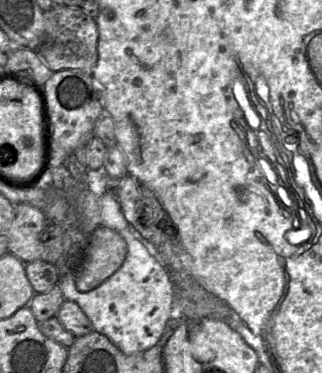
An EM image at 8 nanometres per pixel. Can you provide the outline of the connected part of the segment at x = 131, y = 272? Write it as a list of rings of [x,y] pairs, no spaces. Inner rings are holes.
[[[104,193],[98,199],[102,226],[107,226],[118,232],[126,241],[128,253],[121,267],[105,280],[101,285],[88,292],[80,292],[76,287],[75,273],[67,273],[60,277],[58,285],[65,300],[76,302],[93,324],[94,331],[99,332],[110,339],[125,354],[134,354],[145,351],[160,342],[168,320],[172,315],[173,307],[173,283],[167,269],[155,259],[143,245],[136,239],[129,228],[120,203],[116,197]]]

